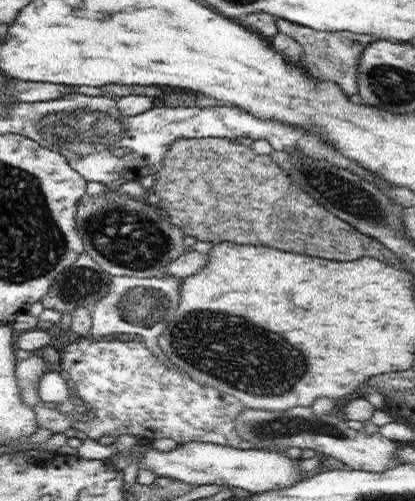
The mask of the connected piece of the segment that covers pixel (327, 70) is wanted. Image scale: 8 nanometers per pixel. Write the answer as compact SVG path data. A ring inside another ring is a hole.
M276 18L278 32L290 36L302 46L304 54L298 63L306 68L306 72L314 78L330 80L336 82L340 90L344 90L346 96L359 99L358 92L358 64L364 48L374 42L374 35L360 34L352 31L317 31L316 29L305 27L303 24L296 24L290 20Z

